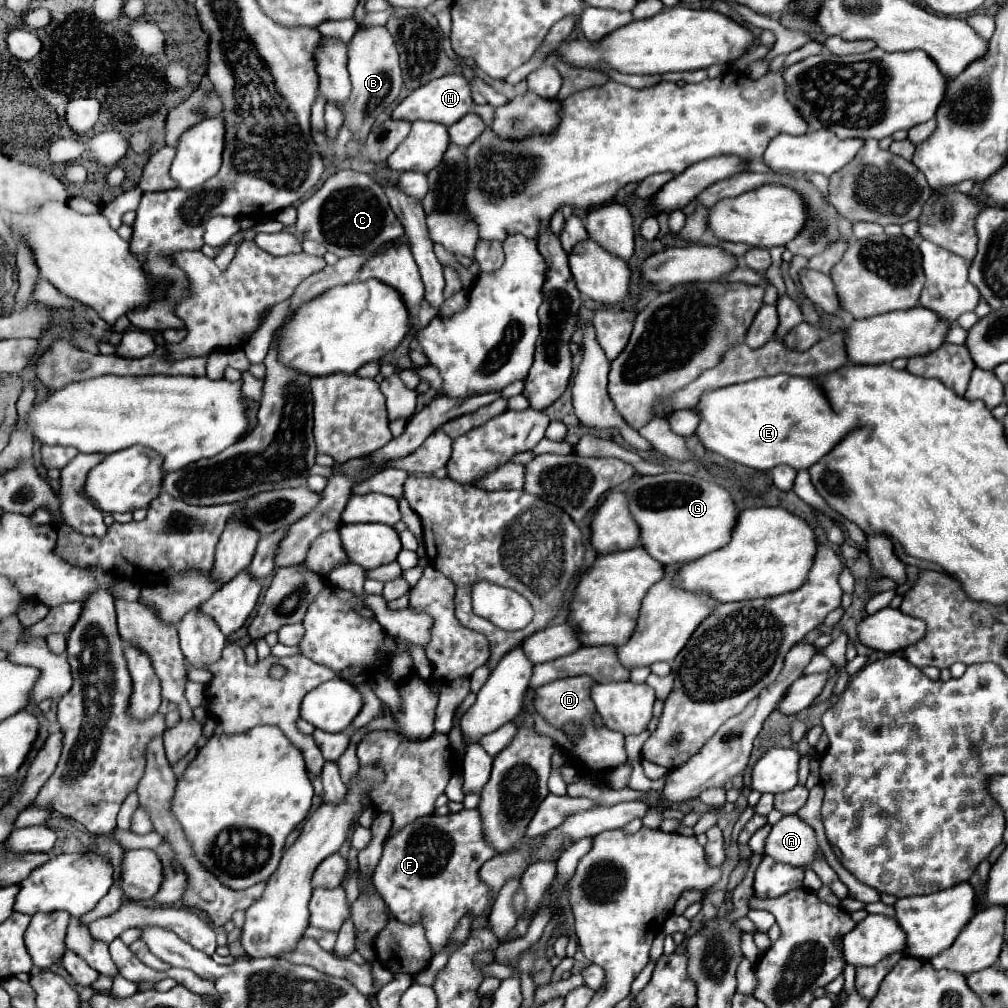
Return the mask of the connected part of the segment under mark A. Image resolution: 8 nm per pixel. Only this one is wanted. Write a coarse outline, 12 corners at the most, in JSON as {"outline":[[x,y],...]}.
{"outline":[[783,816],[765,840],[765,856],[807,868],[821,856],[815,830]]}

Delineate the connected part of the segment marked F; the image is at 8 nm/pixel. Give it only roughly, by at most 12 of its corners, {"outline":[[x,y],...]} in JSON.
{"outline":[[477,810],[431,814],[385,842],[371,882],[441,952],[489,912],[495,854]]}

